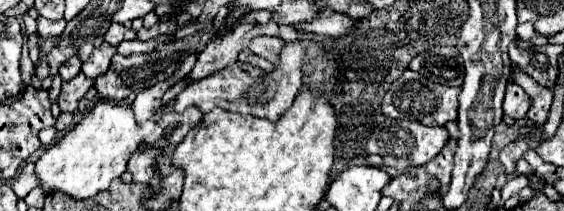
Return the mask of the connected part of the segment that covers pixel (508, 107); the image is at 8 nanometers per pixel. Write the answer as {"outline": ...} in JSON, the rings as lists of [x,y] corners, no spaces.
{"outline":[[[508,82],[506,98],[504,98],[504,114],[512,116],[514,120],[524,120],[530,104],[532,104],[532,98],[518,84]]]}

